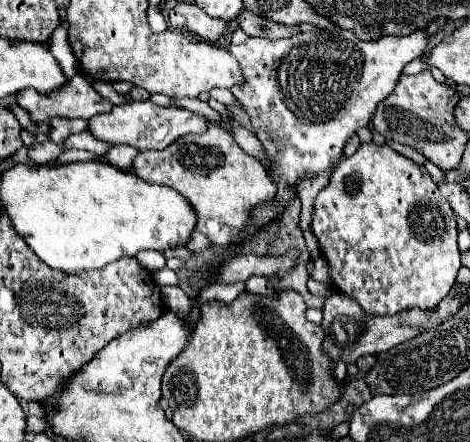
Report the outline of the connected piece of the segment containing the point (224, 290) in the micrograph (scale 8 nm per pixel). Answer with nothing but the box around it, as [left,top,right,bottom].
[201,282,245,303]

